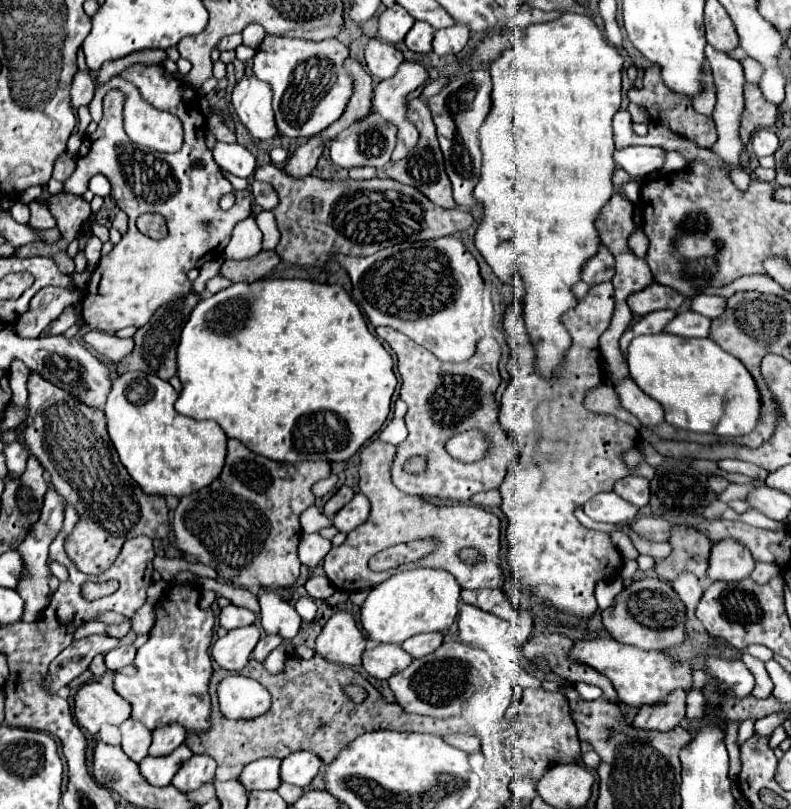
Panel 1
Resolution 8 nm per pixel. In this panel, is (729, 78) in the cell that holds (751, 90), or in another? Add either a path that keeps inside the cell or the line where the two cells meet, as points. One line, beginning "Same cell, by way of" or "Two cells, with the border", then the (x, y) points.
Two cells, with the border (740, 165), (740, 155), (744, 150), (744, 144), (740, 139), (740, 119), (742, 119), (742, 113), (744, 110), (743, 88), (746, 82)

